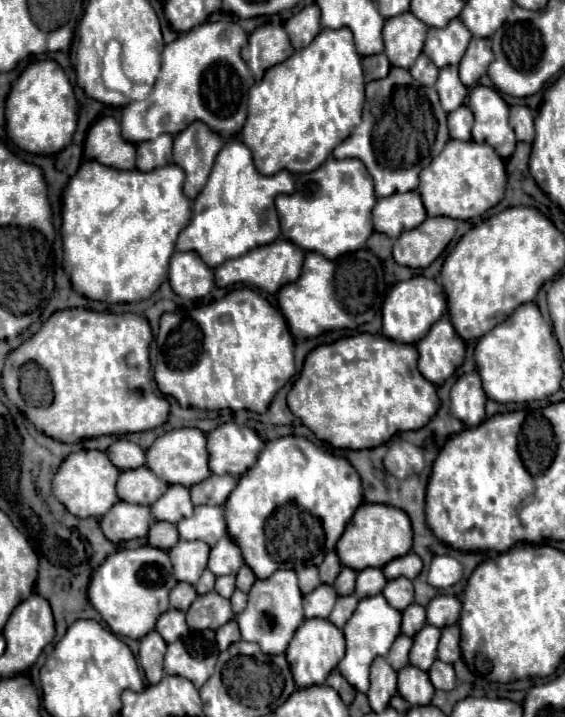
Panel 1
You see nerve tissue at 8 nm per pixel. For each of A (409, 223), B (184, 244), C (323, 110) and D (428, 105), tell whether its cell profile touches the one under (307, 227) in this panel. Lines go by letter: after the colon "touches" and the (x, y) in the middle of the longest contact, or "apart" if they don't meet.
A: touches (372, 215)
B: touches (276, 209)
C: touches (315, 169)
D: touches (364, 165)

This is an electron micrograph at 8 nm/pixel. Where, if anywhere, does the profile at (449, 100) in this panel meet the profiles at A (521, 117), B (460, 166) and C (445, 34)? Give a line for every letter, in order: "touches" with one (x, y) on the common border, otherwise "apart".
A: apart
B: apart
C: touches (448, 65)

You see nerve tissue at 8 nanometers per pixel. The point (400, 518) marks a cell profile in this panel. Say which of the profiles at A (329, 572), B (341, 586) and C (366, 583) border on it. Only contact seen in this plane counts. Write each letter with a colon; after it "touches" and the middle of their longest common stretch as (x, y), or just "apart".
A: touches (338, 558)
B: touches (350, 568)
C: touches (369, 566)

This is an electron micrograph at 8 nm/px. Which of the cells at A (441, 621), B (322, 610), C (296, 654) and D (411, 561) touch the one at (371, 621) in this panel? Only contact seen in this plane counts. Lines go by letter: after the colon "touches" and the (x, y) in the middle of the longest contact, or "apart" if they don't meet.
A: apart
B: apart
C: touches (345, 648)
D: apart

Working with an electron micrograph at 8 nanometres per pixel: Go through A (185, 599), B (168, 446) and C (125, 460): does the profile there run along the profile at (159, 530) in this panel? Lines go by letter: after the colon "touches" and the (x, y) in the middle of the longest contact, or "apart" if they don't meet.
A: apart
B: apart
C: apart

